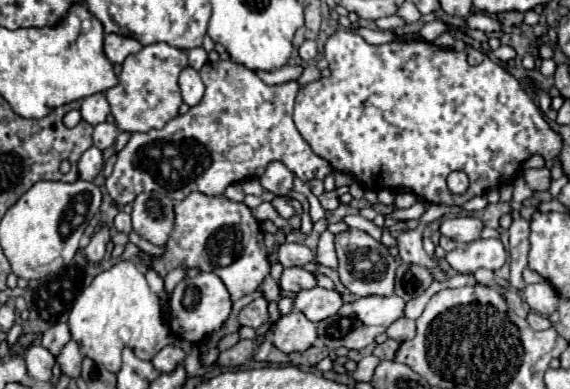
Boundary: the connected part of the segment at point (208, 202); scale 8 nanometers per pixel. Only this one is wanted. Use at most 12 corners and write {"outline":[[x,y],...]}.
{"outline":[[198,192],[176,204],[162,276],[214,272],[232,302],[270,272],[250,210]]}

